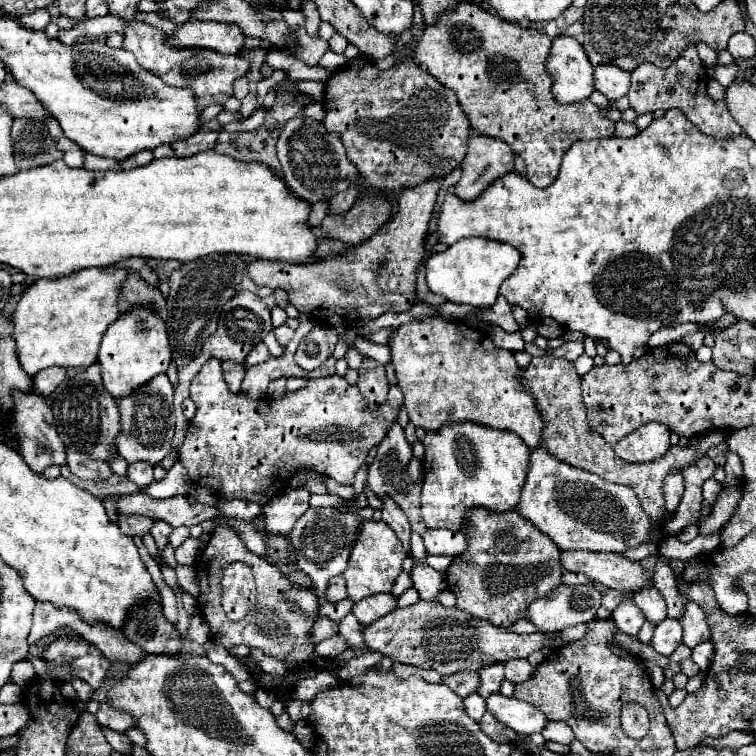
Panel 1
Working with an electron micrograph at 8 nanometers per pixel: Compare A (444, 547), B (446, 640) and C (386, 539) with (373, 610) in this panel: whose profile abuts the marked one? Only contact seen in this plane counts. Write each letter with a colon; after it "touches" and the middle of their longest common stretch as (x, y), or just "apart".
A: apart
B: touches (380, 617)
C: touches (372, 595)

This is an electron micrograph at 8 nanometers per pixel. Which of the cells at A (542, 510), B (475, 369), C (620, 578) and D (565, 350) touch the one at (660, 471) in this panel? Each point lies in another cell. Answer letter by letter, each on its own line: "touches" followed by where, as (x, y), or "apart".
A: touches (603, 479)
B: touches (535, 405)
C: apart
D: touches (559, 357)

